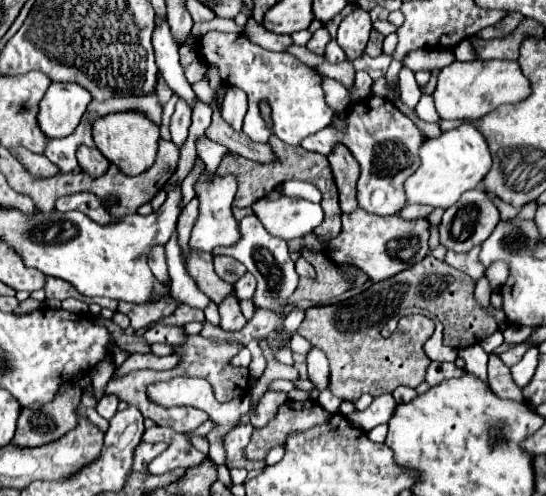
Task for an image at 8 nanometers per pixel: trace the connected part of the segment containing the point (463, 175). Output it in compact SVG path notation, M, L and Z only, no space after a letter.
M462 124L454 130L442 132L438 138L424 140L420 146L420 168L404 182L406 200L408 204L450 208L466 190L472 190L480 184L490 166L492 158L488 144L472 124Z

